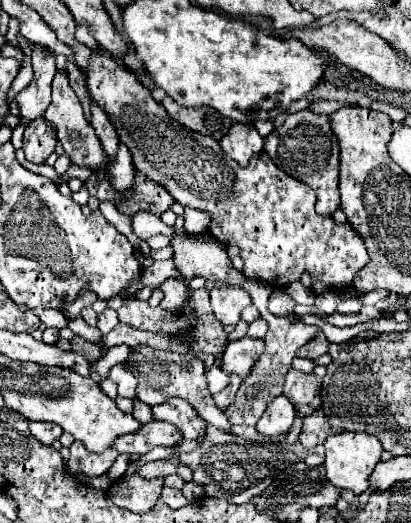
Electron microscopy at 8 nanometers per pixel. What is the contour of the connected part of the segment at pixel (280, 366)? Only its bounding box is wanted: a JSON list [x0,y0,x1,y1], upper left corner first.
[226,278,322,426]

